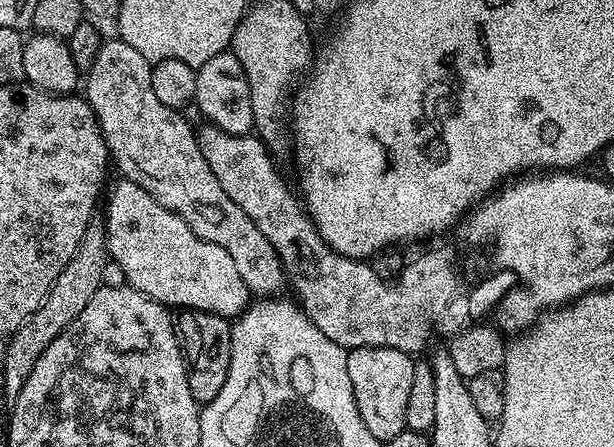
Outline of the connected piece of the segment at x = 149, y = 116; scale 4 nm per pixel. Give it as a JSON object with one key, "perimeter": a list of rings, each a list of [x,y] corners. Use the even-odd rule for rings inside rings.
{"perimeter":[[[120,38],[106,39],[102,43],[99,54],[95,57],[95,66],[84,77],[84,99],[93,107],[93,113],[97,115],[97,121],[101,127],[101,133],[105,139],[105,145],[109,151],[110,161],[121,171],[120,175],[127,180],[133,180],[147,194],[154,196],[156,200],[167,210],[171,210],[199,238],[207,242],[215,242],[215,246],[227,250],[235,262],[235,270],[239,270],[239,278],[249,287],[250,293],[257,298],[273,298],[284,293],[287,288],[285,267],[281,264],[279,254],[275,254],[275,248],[267,238],[263,238],[263,230],[227,198],[223,186],[219,186],[219,178],[207,166],[207,158],[203,158],[203,150],[199,150],[197,132],[187,121],[181,117],[182,113],[171,106],[165,106],[155,98],[151,88],[151,62],[135,50],[135,46],[127,46],[127,42]]]}

